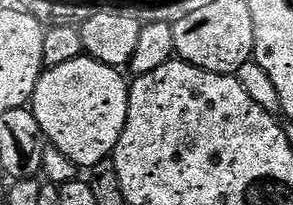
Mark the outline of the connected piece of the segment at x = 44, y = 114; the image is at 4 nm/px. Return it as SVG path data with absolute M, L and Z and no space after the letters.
M87 56L49 66L32 93L30 109L45 139L78 168L111 159L128 119L129 83L119 69Z

